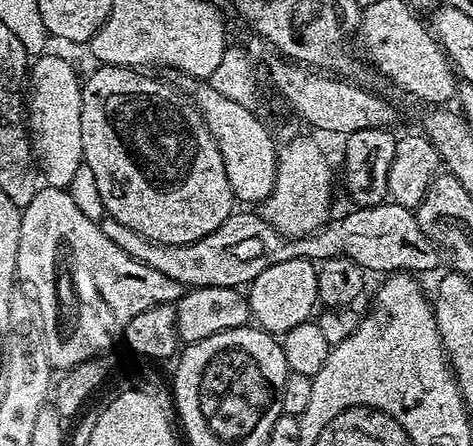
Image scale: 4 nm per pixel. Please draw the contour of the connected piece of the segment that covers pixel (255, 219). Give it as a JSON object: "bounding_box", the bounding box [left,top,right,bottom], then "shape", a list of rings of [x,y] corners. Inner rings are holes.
{"bounding_box":[100,202,443,290],"shape":[[[386,202],[370,208],[354,207],[352,211],[342,220],[330,219],[308,236],[294,238],[281,233],[256,211],[234,210],[219,230],[190,244],[160,244],[148,240],[139,234],[139,230],[123,226],[123,222],[110,215],[106,215],[100,225],[103,234],[107,234],[107,238],[111,238],[111,242],[115,242],[115,246],[122,248],[128,256],[143,262],[143,266],[151,266],[151,270],[159,270],[159,274],[167,274],[167,278],[175,278],[175,282],[185,285],[186,289],[223,286],[241,290],[259,278],[267,266],[288,260],[320,262],[346,256],[369,274],[433,272],[440,266],[441,260],[443,264],[442,249],[423,230],[419,230],[414,209]]]}

